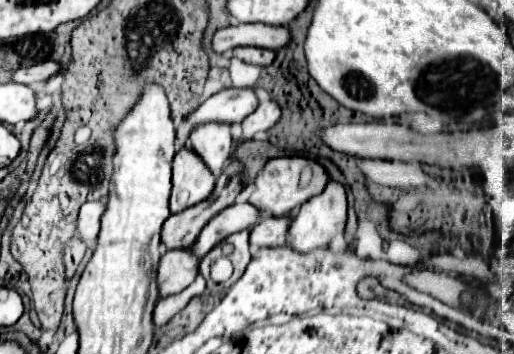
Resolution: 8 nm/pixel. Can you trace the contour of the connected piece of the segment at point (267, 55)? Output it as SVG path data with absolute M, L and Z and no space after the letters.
M234 48L232 56L246 62L246 64L256 64L256 66L268 66L274 60L274 50L266 50L266 48Z

